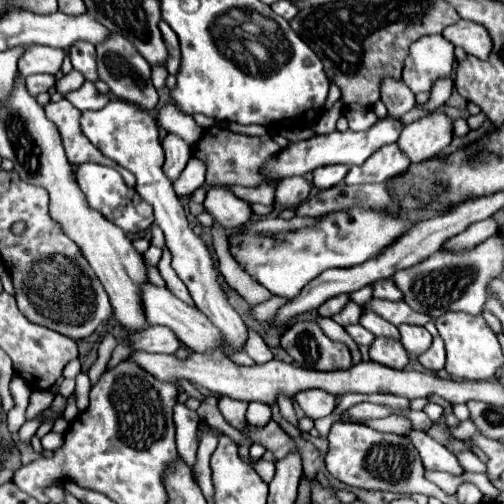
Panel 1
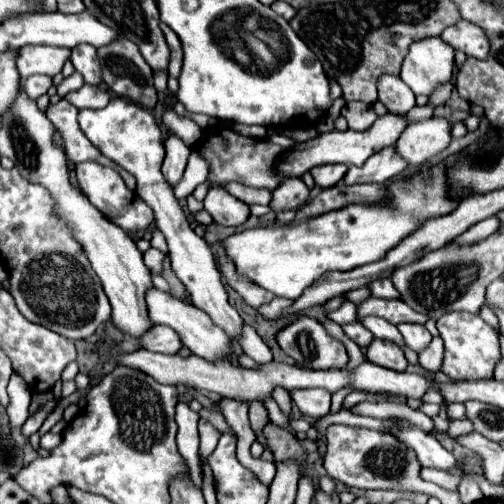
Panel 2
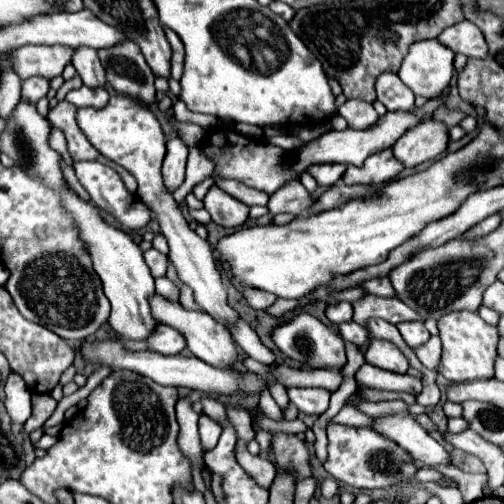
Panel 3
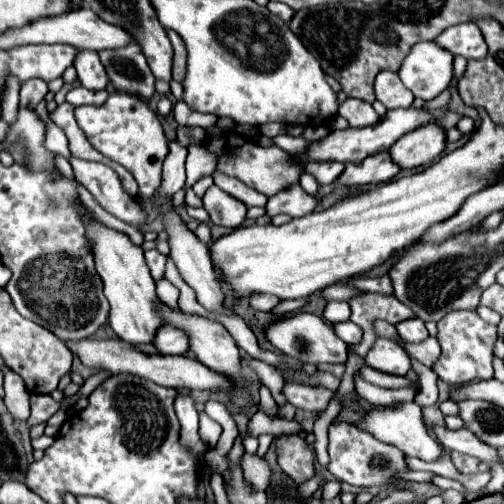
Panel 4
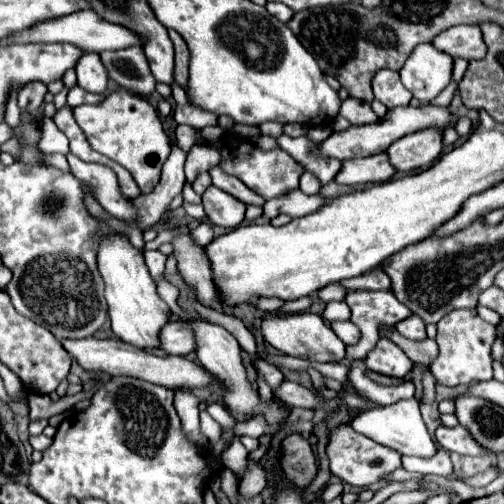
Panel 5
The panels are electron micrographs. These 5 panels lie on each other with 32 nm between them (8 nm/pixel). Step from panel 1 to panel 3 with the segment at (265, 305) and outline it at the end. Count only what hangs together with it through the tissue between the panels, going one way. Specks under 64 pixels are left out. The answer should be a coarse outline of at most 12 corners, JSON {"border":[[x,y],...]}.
{"border":[[276,300],[264,312],[270,316],[282,316],[296,308],[294,300]]}

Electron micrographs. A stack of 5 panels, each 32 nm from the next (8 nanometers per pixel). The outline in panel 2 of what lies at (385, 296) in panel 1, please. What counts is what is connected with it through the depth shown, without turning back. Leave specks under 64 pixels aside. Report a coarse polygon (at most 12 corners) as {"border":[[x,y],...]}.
{"border":[[390,278],[374,280],[368,284],[372,296],[398,300]]}

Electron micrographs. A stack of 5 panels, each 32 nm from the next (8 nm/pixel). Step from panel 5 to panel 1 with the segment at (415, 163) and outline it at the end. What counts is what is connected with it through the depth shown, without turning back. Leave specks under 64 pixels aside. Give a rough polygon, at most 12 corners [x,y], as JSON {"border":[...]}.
{"border":[[432,112],[404,126],[398,146],[410,162],[438,156],[452,118]]}

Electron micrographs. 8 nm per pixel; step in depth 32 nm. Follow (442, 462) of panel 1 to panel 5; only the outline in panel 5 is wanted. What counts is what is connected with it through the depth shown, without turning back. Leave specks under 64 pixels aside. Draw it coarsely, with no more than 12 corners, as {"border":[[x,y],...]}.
{"border":[[416,398],[374,406],[356,432],[404,456],[438,452]]}

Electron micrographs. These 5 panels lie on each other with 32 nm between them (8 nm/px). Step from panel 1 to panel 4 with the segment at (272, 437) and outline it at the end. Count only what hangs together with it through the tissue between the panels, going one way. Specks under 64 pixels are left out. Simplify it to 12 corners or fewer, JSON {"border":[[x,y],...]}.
{"border":[[276,438],[278,464],[294,484],[314,476],[304,438]]}

